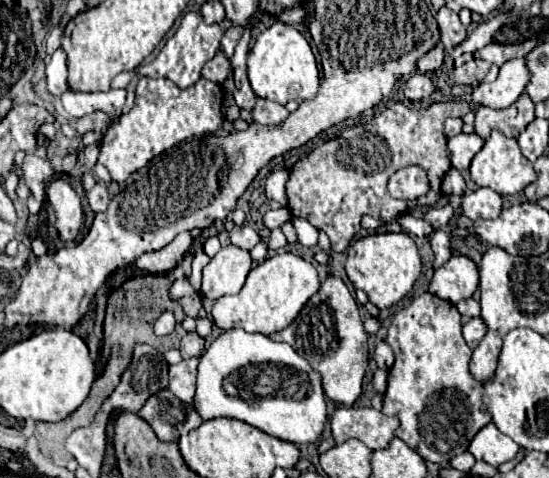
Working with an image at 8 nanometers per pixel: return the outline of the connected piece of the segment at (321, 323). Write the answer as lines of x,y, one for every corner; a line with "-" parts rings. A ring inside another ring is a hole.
329,275
321,283
321,289
305,303
295,321
269,337
291,343
291,347
295,347
295,351
299,351
299,355
303,355
311,367
323,375
323,389
329,399
347,407
357,401
369,365
369,347
357,301
351,297
341,277

